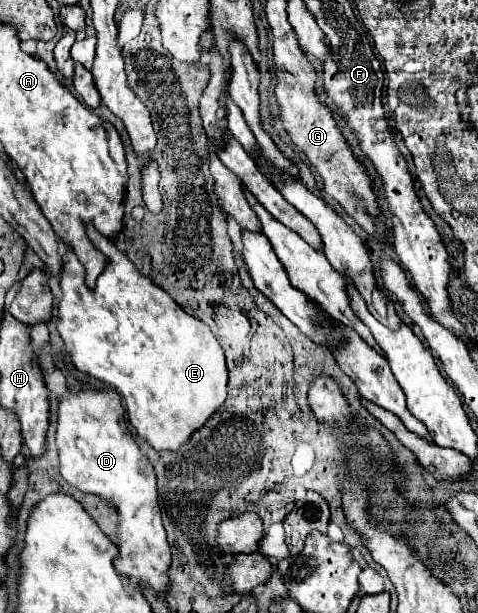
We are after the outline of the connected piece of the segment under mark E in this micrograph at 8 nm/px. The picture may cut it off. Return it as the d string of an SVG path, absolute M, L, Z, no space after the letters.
M88 225L88 237L90 237L90 241L94 243L94 247L100 251L100 253L104 253L106 255L106 259L108 259L108 265L104 267L104 271L100 273L100 277L98 277L98 283L96 283L96 287L94 289L88 289L86 287L86 283L84 283L84 267L78 263L78 259L74 257L74 251L68 247L68 245L64 245L64 255L62 255L62 271L60 271L60 289L62 289L62 299L60 299L60 303L58 303L58 333L60 333L60 337L62 337L62 341L64 341L64 345L66 345L66 351L70 353L70 359L72 359L72 365L78 369L78 371L82 371L82 373L88 373L88 375L92 375L92 377L96 377L96 379L100 379L100 381L104 381L104 383L108 383L124 401L126 401L126 407L128 407L128 419L130 419L130 423L132 423L132 427L136 429L136 433L138 433L138 437L140 439L144 439L148 445L152 445L154 449L176 449L176 447L180 447L184 441L188 441L188 437L190 437L190 433L192 433L192 429L198 429L200 425L204 425L204 421L224 403L224 399L226 399L226 383L228 383L228 371L226 371L226 363L224 363L224 353L222 353L222 347L218 345L218 341L216 341L216 337L212 335L212 331L210 331L210 327L206 325L206 323L200 323L200 319L196 319L196 317L192 317L192 315L188 315L188 313L184 313L182 311L182 307L164 291L164 289L160 289L158 285L154 285L148 277L144 277L144 275L140 275L138 273L138 269L134 267L134 263L106 237L106 235L102 235L102 233L98 233L96 229L94 229L94 225Z

